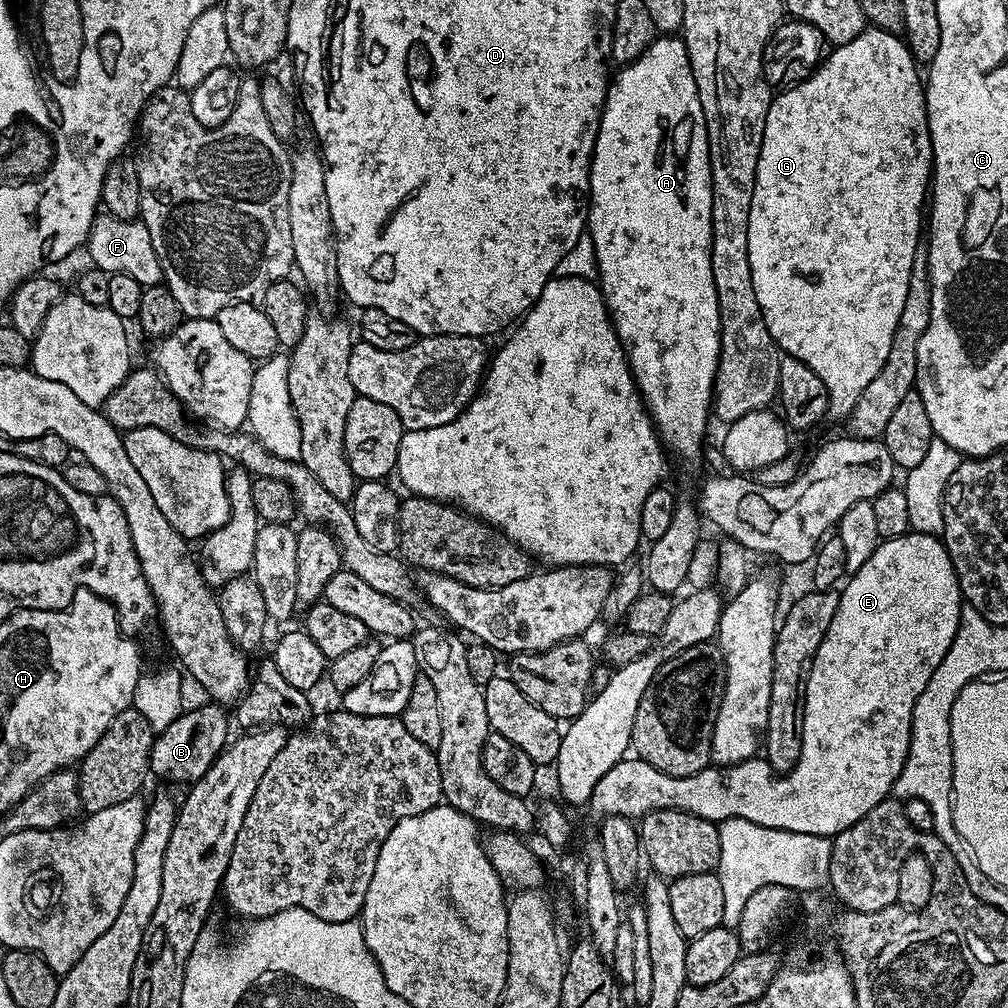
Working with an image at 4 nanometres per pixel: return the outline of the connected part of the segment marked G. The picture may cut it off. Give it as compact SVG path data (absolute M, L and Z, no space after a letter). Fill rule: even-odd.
M865 27L864 31L852 40L835 45L807 80L783 89L773 99L766 114L748 227L748 253L754 294L758 298L766 330L770 330L776 347L783 355L806 362L806 366L810 366L810 370L814 370L814 374L818 374L818 378L826 382L829 413L852 412L854 402L858 402L862 390L870 386L874 374L882 370L882 362L886 362L890 354L890 342L894 339L894 330L898 330L898 317L902 315L902 305L906 303L906 290L910 290L910 270L914 266L914 254L922 244L920 211L923 208L925 211L931 178L932 143L928 133L928 108L924 105L922 72L907 43L901 37L881 28Z

